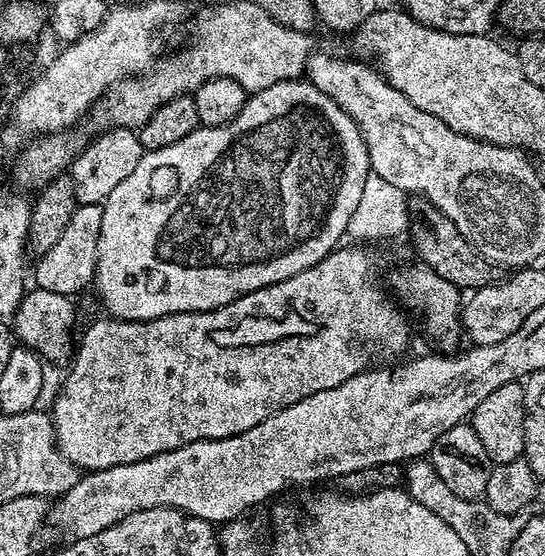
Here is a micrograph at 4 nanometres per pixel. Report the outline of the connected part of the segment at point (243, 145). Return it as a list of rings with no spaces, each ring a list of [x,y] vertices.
[[[308,80],[276,82],[262,90],[252,91],[246,97],[243,108],[230,122],[218,126],[198,125],[196,130],[178,142],[145,153],[139,164],[135,164],[135,172],[131,172],[131,176],[127,176],[127,180],[123,180],[123,184],[119,184],[119,188],[105,198],[101,206],[103,228],[99,234],[97,267],[92,280],[105,305],[104,313],[123,322],[146,322],[168,314],[198,314],[218,310],[259,288],[267,288],[319,264],[319,260],[338,249],[339,243],[346,237],[345,229],[351,220],[351,212],[355,212],[359,204],[363,184],[367,184],[370,172],[367,144],[357,122],[351,120],[351,116],[347,116],[339,104],[335,104],[331,95],[315,88]]]

